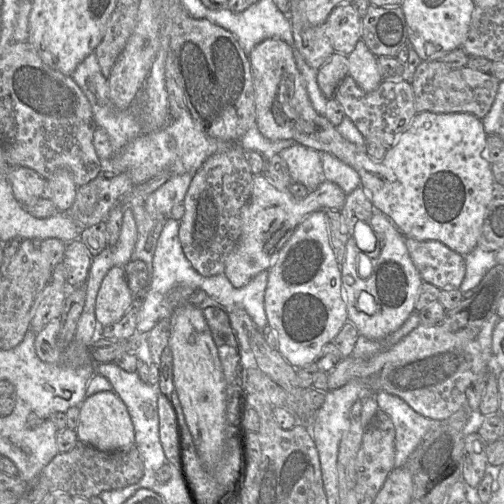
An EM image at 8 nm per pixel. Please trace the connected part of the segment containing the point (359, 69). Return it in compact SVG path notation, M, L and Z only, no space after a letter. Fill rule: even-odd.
M362 39L347 57L348 75L357 85L365 92L377 89L384 80L378 67L378 57L369 50Z

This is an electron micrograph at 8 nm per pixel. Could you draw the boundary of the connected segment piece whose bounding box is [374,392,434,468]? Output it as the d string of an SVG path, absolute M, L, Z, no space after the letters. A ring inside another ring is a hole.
M375 392L379 409L392 420L395 428L394 467L403 467L431 429L434 420L415 412L404 400L387 392Z

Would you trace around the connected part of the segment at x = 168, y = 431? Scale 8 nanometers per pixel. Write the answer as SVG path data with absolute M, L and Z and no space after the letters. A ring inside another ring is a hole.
M160 393L158 396L159 436L166 457L172 463L181 462L179 434L176 412L169 398Z

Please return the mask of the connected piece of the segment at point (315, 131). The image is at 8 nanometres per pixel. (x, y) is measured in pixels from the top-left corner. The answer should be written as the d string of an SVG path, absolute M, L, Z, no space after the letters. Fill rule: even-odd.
M276 38L265 39L257 44L253 50L249 53L249 60L251 63L253 83L255 90L255 109L256 109L256 125L260 133L269 140L282 140L292 139L298 144L305 145L313 148L318 152L329 152L344 163L353 167L361 178L361 186L366 191L369 199L371 200L373 207L376 211L387 216L393 224L399 229L399 231L405 236L410 237L418 241L437 240L445 244L453 251L466 256L477 247L478 239L482 230L485 214L489 203L493 197L493 190L496 183L491 165L486 157L486 139L487 134L483 127L481 119L469 113L433 113L433 112L420 112L416 113L410 126L399 136L396 144L390 148L384 158L379 161L373 161L369 155L367 155L365 147L359 147L354 143L346 140L338 132L337 128L333 126L324 116L319 115L313 108L305 87L304 79L299 72L296 61L293 55L291 47L283 40Z

